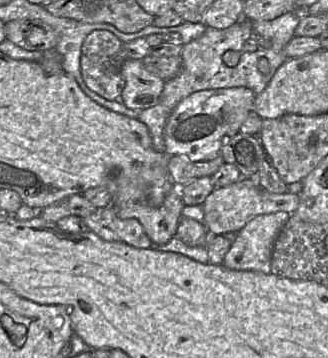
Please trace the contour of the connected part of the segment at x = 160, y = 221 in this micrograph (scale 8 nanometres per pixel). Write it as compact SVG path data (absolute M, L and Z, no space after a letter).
M174 184L158 207L142 203L117 205L114 200L109 207L112 207L120 218L137 219L153 243L164 244L175 236L183 205L179 186Z

